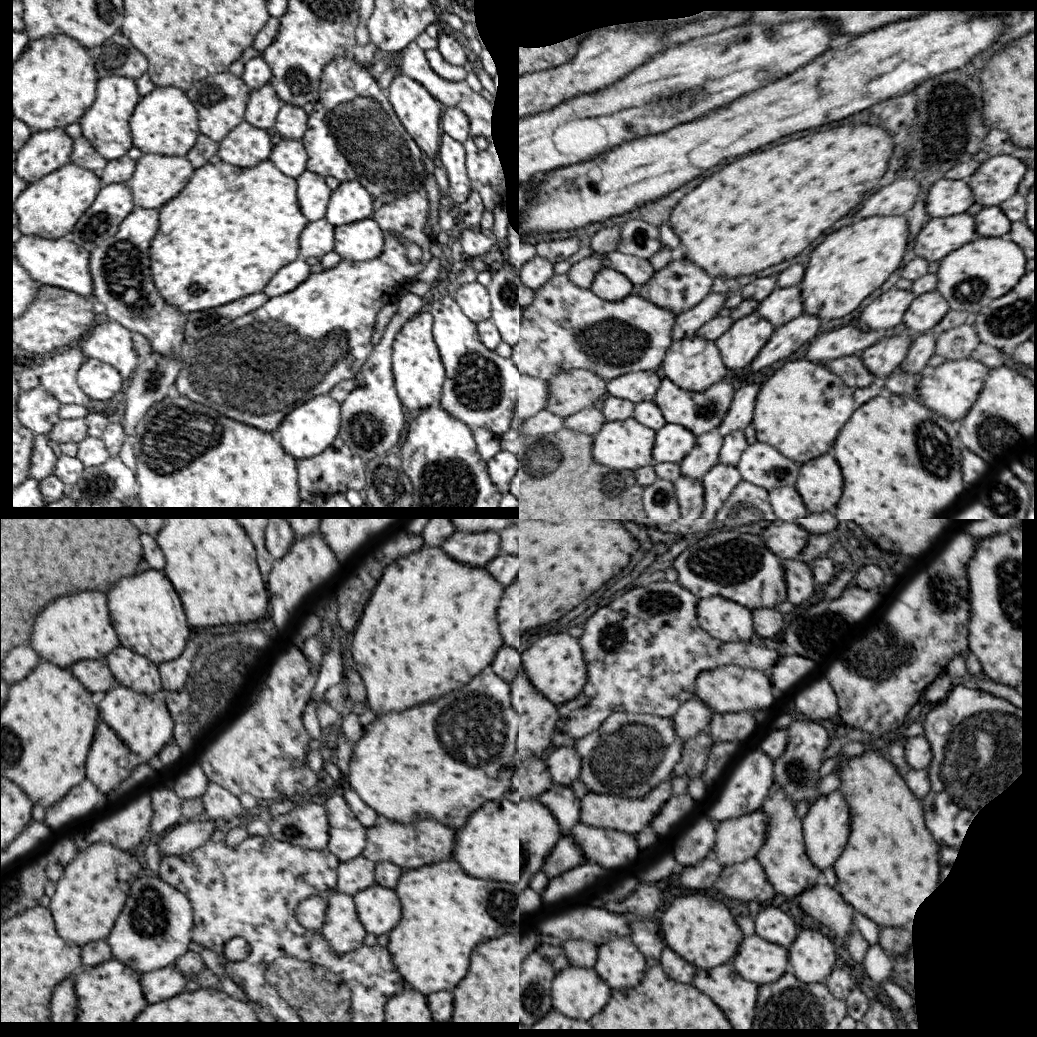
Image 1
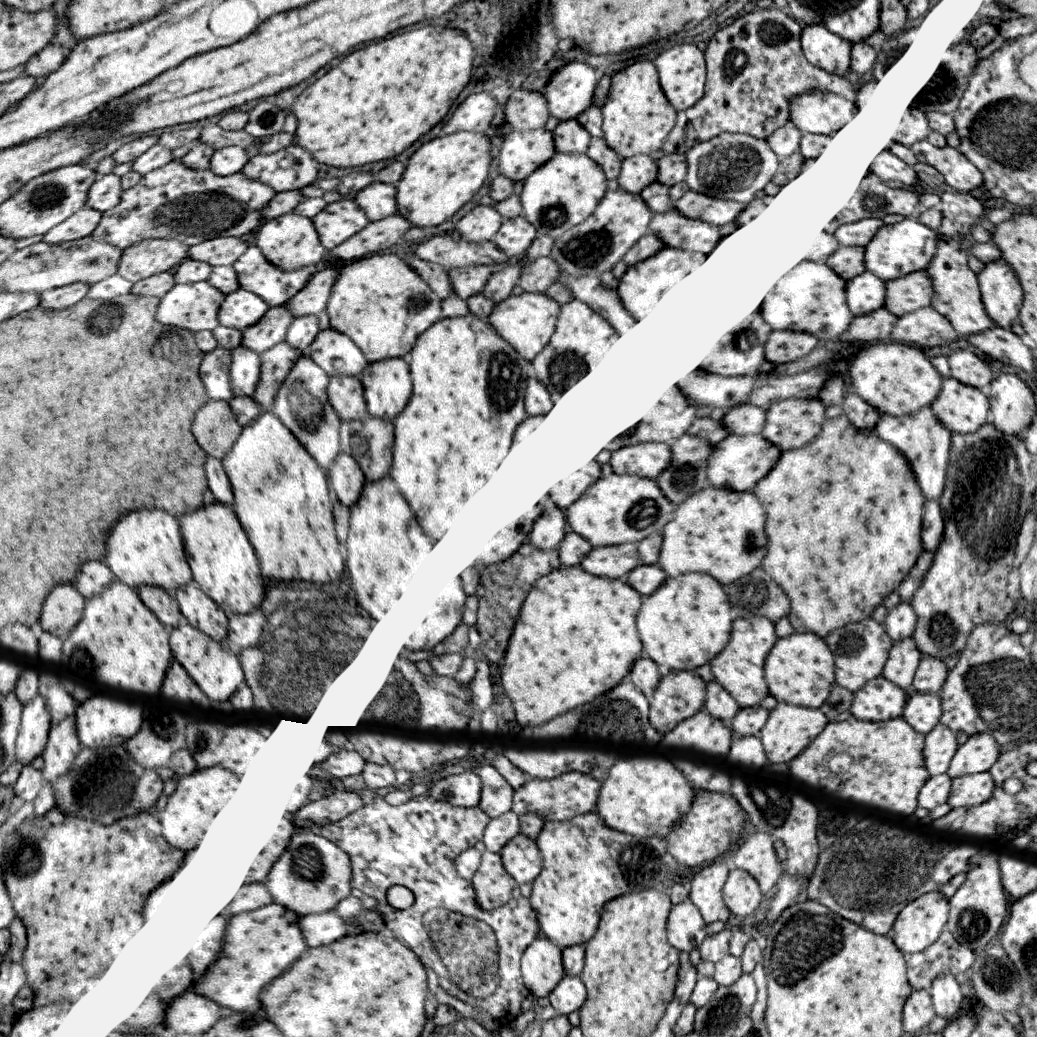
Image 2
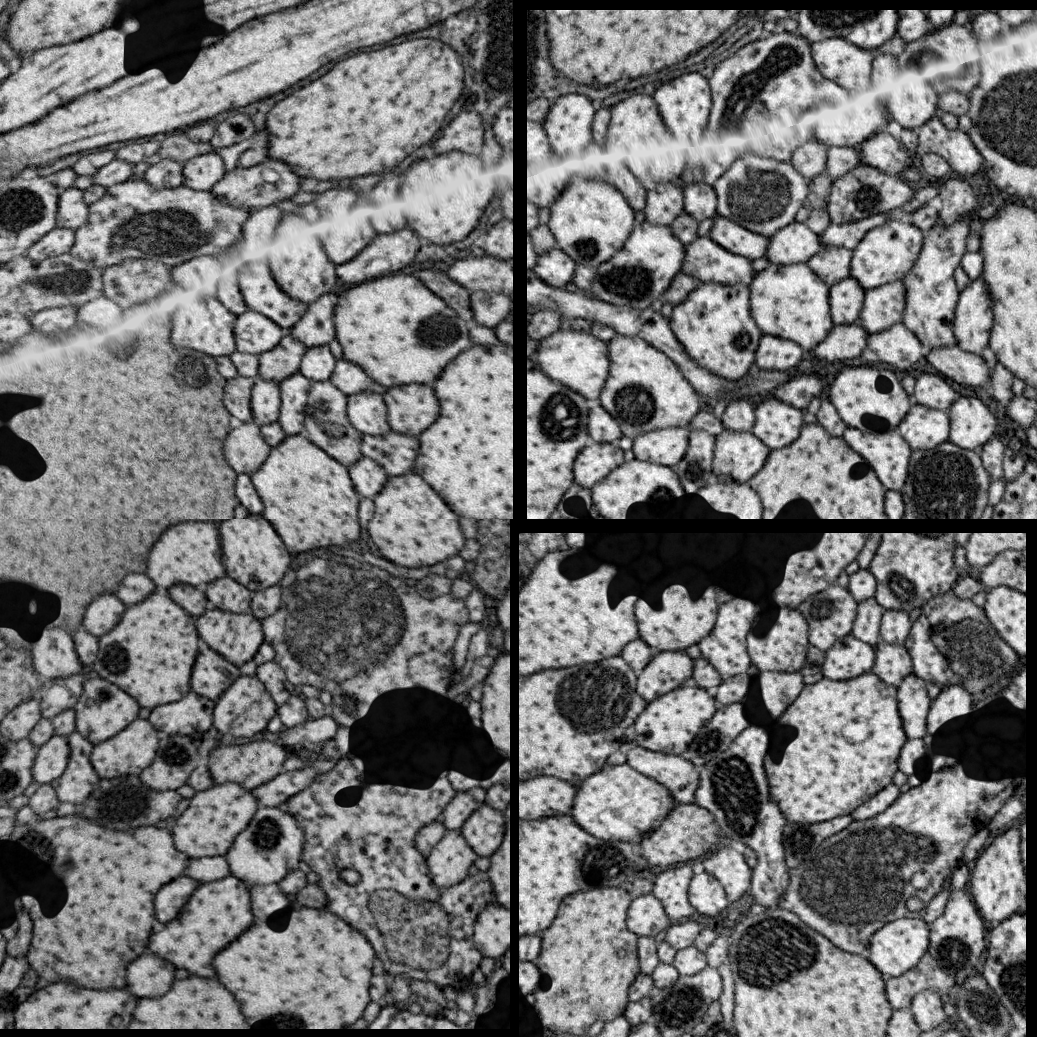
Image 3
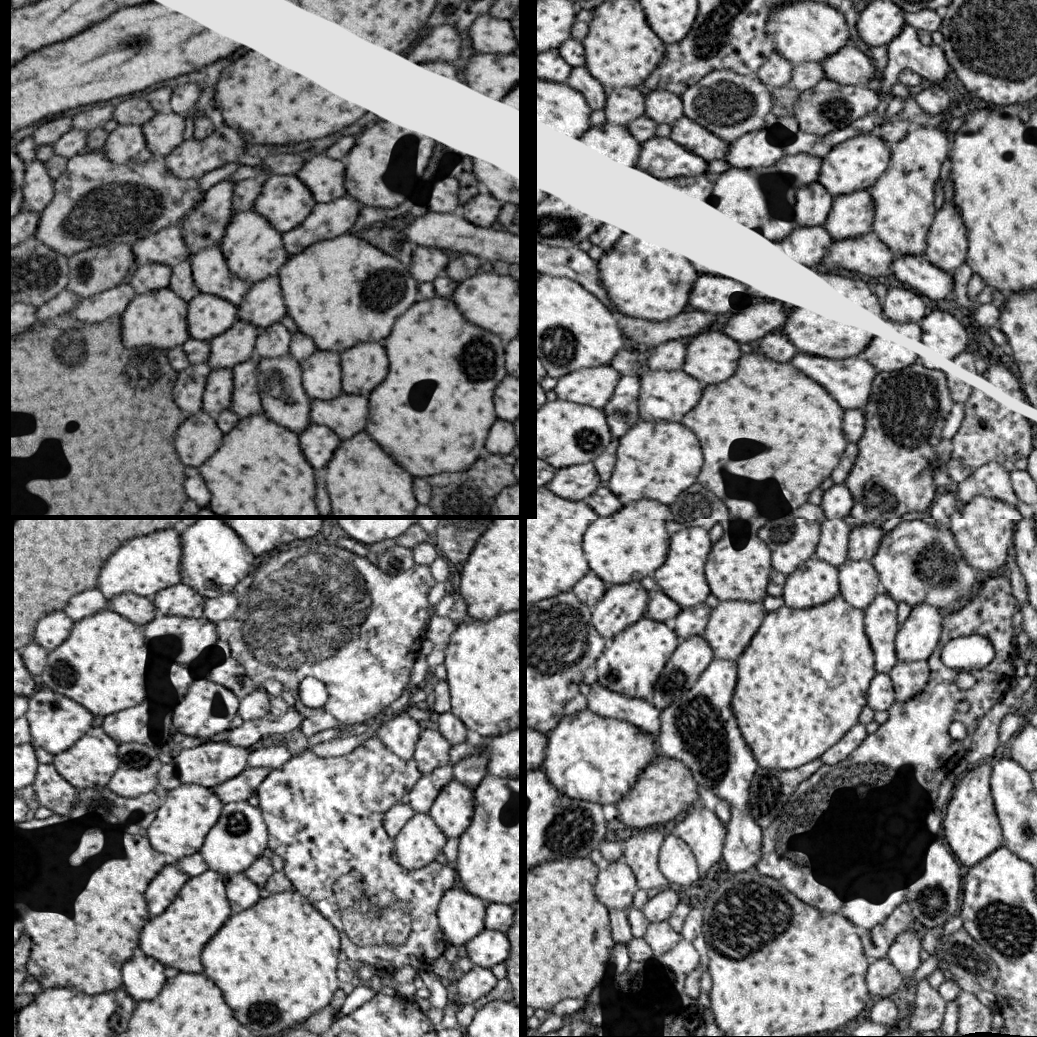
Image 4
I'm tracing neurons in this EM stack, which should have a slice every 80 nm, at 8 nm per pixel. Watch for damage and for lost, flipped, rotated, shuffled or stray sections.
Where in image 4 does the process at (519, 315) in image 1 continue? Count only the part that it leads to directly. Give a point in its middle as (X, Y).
(40, 188)

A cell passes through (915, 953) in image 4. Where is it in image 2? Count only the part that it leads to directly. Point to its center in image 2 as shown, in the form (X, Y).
(945, 992)

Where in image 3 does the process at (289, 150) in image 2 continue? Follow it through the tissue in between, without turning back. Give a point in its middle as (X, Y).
(260, 187)

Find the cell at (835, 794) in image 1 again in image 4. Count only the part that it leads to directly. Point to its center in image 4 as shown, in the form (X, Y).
(946, 243)

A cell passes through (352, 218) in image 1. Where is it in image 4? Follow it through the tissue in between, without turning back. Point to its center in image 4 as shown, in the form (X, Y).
(917, 639)

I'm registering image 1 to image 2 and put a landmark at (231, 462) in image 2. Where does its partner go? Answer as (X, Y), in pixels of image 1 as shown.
(162, 536)

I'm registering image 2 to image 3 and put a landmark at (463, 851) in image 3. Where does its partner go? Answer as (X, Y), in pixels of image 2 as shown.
(509, 876)

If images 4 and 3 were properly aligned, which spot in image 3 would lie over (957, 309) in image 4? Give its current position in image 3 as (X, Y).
(985, 395)

